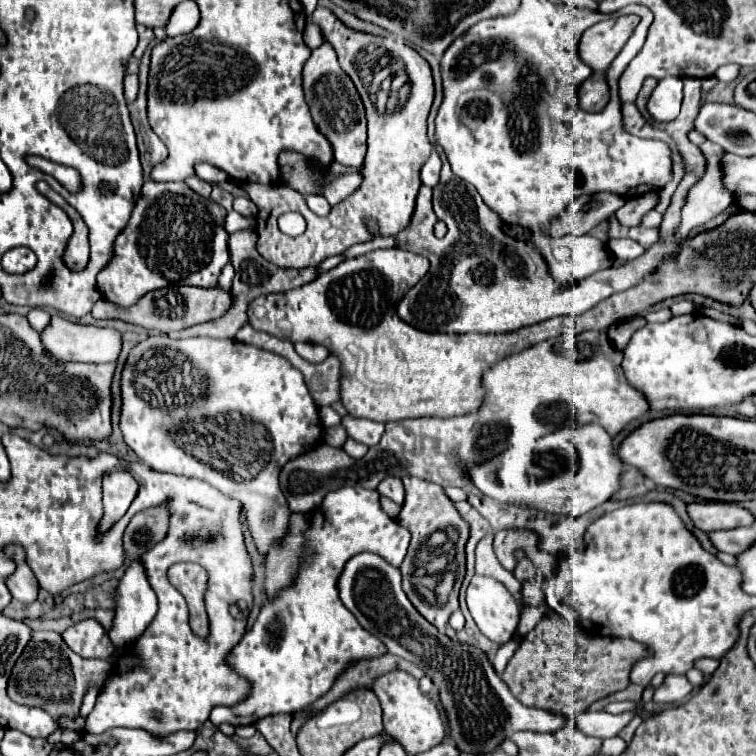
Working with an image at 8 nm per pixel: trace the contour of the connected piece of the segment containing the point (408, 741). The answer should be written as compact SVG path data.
M397 669L393 673L379 677L373 685L373 691L381 703L381 709L383 709L385 733L393 735L409 755L417 755L421 751L427 751L433 745L443 741L445 725L443 725L441 713L439 713L437 705L427 695L423 695L419 691L417 679L413 679L409 673Z

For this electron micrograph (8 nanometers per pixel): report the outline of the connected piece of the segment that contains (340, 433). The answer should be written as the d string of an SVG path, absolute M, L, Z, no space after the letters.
M341 425L325 429L325 433L323 433L323 441L327 445L331 445L331 447L343 447L345 439L347 439L347 433L345 433L345 429Z

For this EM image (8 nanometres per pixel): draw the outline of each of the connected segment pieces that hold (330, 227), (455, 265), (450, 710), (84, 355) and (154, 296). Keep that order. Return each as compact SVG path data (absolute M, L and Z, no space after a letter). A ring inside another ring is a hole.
M317 7L309 21L321 27L325 41L329 41L337 51L341 69L353 79L365 103L369 121L369 151L361 169L361 187L349 199L335 205L327 217L315 215L305 203L305 197L287 185L247 183L243 187L249 199L259 207L259 253L279 267L295 269L315 267L323 259L339 255L339 251L345 251L355 243L371 241L373 237L397 235L403 231L411 223L411 215L415 211L415 197L421 187L419 171L433 149L427 139L427 115L435 95L429 63L415 49L397 43L391 37L369 35L347 27L327 7ZM373 65L377 69L371 69ZM375 103L403 103L403 107L393 113L379 113ZM287 211L297 211L305 217L307 229L303 235L289 237L279 231L277 219ZM365 217L373 217L377 221L377 235L369 233Z
M435 143L435 149L443 161L443 171L439 183L433 187L433 209L437 217L445 221L449 229L447 235L443 239L423 237L423 231L411 227L415 235L409 237L411 233L403 233L403 243L399 243L397 237L387 239L395 241L391 245L399 245L401 249L423 249L417 253L423 253L431 261L431 269L423 283L409 289L397 307L405 323L423 331L471 333L475 331L475 321L485 321L485 333L513 331L549 317L585 313L601 299L633 287L651 271L651 263L639 257L641 261L631 261L627 267L619 269L597 271L597 275L581 283L557 283L549 275L549 267L537 247L503 233L501 217L483 203L481 195L469 183L453 175L441 145Z
M359 553L349 559L339 577L339 595L343 605L369 633L385 643L389 653L413 661L439 687L439 701L447 713L449 735L461 753L493 753L507 739L507 731L557 731L565 725L561 713L527 707L517 701L479 647L453 641L425 621L401 589L399 569L375 553Z
M53 315L49 327L41 333L45 349L55 355L59 361L83 361L83 363L109 363L117 361L121 353L121 333L115 329L103 329L103 327L93 327L93 325L79 325L71 323L59 315Z
M221 285L211 287L211 289L203 289L203 287L179 287L179 289L157 289L151 291L147 295L143 295L133 307L125 309L125 307L117 307L105 299L99 299L93 305L91 315L95 319L121 319L133 325L141 325L145 329L155 329L161 333L169 333L169 331L179 331L197 323L205 323L205 321L213 321L219 319L221 315L225 315L225 311L229 311L229 307L233 305L233 295L231 291L221 291Z

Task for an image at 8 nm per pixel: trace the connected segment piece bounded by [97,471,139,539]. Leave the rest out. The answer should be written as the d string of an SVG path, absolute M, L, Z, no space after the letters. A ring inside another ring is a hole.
M117 471L103 477L103 517L97 525L97 539L125 515L137 495L137 489L137 481L127 471Z

